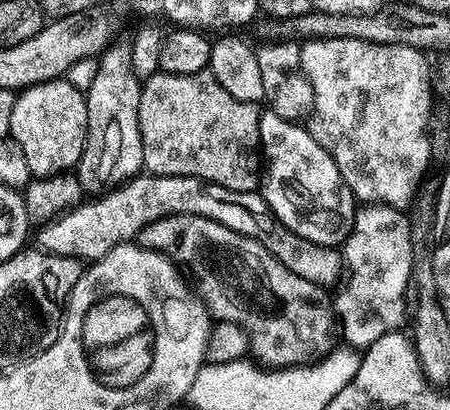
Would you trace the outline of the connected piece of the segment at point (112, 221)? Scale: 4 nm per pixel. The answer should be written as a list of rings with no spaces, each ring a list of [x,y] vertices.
[[[139,173],[113,190],[87,198],[58,216],[53,223],[39,226],[37,246],[47,255],[75,261],[103,259],[113,247],[137,240],[138,234],[148,225],[169,215],[208,217],[244,237],[252,237],[252,241],[264,245],[264,249],[268,249],[268,253],[272,253],[284,269],[292,269],[296,277],[304,277],[304,281],[312,281],[323,289],[329,288],[337,271],[339,274],[340,263],[335,248],[316,245],[316,241],[308,241],[308,237],[292,233],[292,229],[288,229],[288,225],[281,223],[272,213],[258,191],[224,189],[224,185],[175,175]]]

